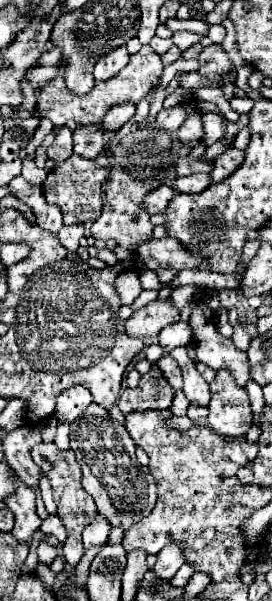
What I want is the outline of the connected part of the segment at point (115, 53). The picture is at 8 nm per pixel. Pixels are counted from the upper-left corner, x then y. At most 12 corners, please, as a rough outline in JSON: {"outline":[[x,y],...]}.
{"outline":[[126,47],[100,57],[94,67],[96,81],[110,79],[128,63]]}

